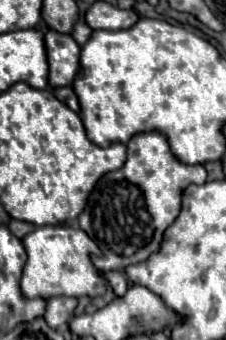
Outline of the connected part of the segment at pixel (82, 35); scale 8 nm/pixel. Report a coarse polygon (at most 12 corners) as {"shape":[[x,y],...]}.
{"shape":[[83,18],[75,22],[71,36],[79,46],[87,42],[91,28]]}

